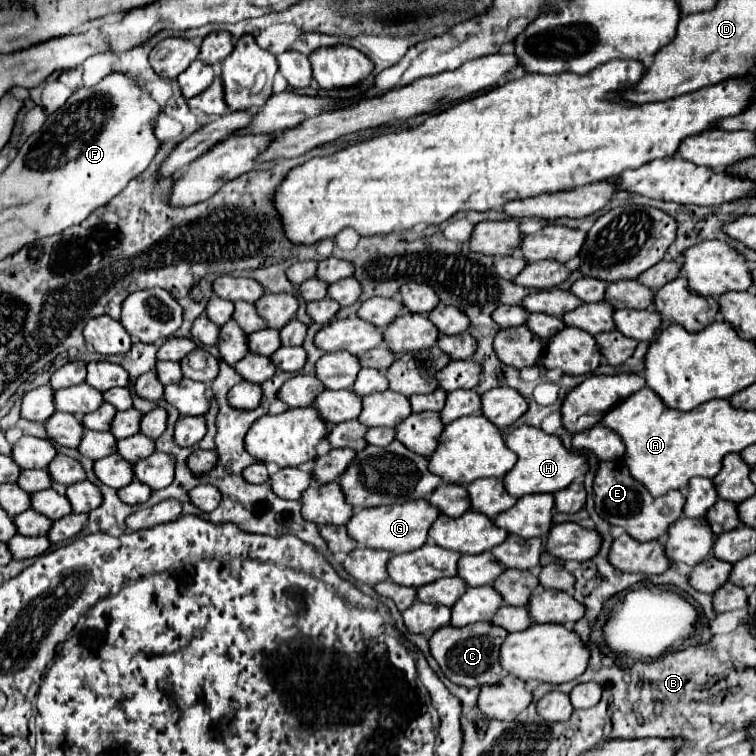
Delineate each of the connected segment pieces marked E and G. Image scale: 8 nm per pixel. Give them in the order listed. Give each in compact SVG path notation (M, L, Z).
M621 459L599 463L593 491L595 511L599 513L599 517L611 525L621 525L637 541L661 539L663 535L667 535L667 529L683 515L685 495L681 491L669 491L667 495L653 497L641 481L631 477L627 463Z
M415 499L415 501L407 501L401 505L389 505L389 507L361 509L347 523L347 533L357 543L369 549L387 549L393 553L407 553L407 551L419 549L427 541L427 531L439 515L441 511L425 499Z

